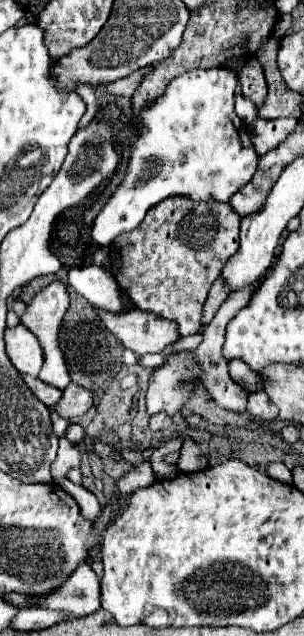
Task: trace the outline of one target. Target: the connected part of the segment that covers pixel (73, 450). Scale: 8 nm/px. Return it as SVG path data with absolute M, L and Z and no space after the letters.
M60 438L57 458L55 458L53 466L51 466L53 480L65 476L71 468L79 468L81 458L83 458L83 452L81 452L79 444L73 444L73 442L70 442L66 438Z

